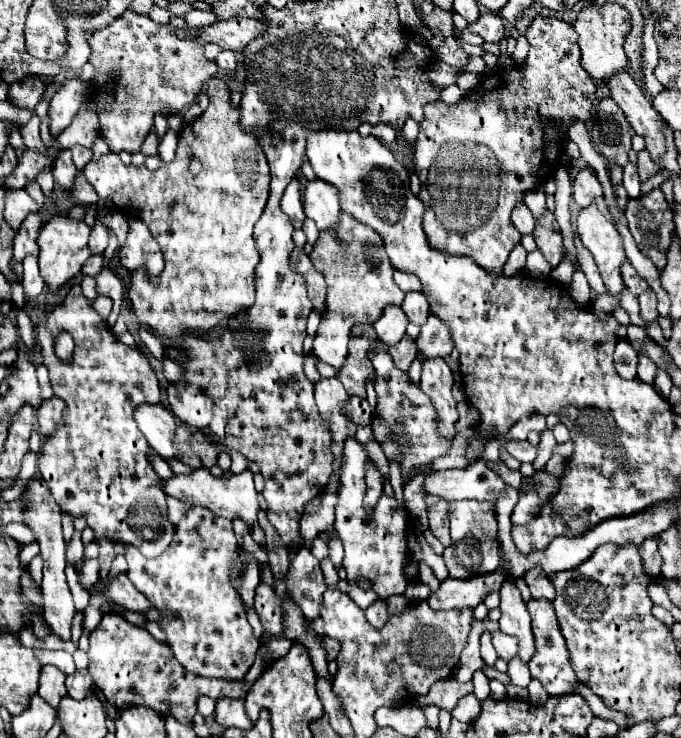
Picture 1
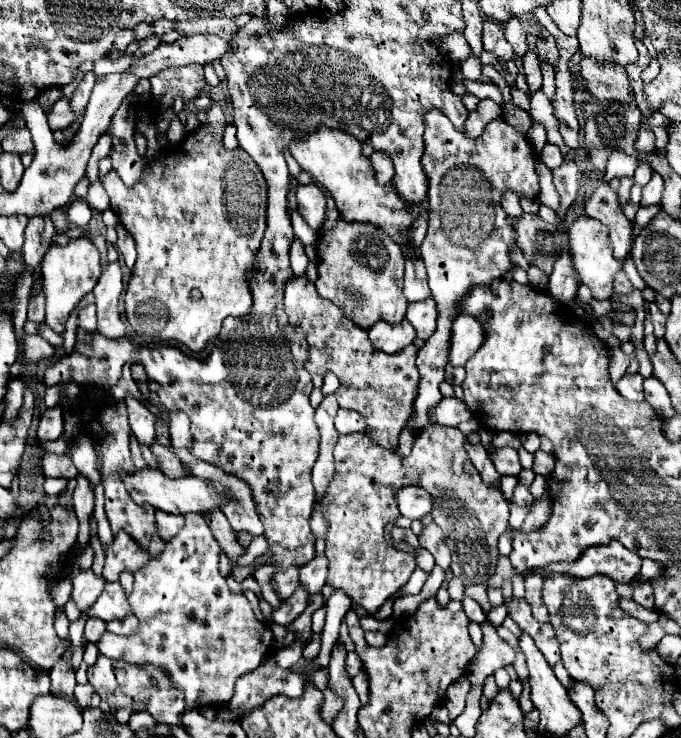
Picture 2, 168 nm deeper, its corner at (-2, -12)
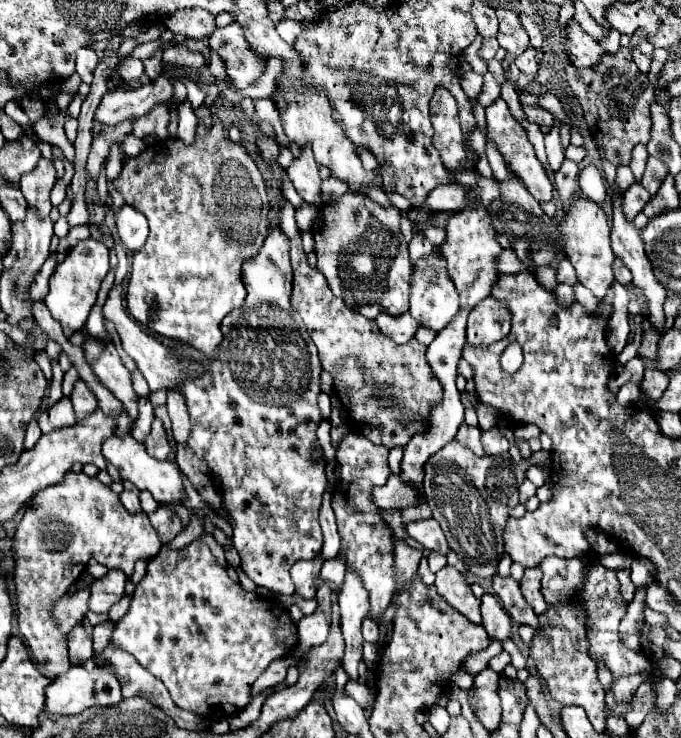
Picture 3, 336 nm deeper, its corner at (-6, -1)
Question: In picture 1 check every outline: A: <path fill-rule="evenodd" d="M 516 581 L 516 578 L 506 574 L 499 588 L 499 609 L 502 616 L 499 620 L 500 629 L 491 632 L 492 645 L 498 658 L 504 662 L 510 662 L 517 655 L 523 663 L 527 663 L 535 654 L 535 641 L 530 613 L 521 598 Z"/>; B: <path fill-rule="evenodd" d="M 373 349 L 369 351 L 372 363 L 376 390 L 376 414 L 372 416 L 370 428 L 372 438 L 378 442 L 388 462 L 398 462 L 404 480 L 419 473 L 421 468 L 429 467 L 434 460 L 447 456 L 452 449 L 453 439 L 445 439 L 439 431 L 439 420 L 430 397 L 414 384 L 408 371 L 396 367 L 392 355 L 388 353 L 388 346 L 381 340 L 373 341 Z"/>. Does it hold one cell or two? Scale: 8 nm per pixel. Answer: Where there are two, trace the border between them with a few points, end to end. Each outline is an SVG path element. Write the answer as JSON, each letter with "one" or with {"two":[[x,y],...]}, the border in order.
{"A":{"two":[[499,630],[512,635],[517,640],[517,654]]},"B":"one"}

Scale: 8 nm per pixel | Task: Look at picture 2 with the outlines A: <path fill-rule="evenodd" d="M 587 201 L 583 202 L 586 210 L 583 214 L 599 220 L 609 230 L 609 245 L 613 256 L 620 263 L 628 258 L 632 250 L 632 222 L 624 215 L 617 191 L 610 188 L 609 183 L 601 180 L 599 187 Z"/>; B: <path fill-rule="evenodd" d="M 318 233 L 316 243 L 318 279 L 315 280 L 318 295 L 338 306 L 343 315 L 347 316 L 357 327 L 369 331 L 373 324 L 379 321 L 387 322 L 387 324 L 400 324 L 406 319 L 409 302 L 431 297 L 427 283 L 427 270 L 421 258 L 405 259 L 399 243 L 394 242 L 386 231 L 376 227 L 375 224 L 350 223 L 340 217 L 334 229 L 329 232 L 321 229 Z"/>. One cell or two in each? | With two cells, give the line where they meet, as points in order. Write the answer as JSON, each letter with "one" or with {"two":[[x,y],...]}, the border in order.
{"A":"one","B":{"two":[[405,259],[402,294],[409,301]]}}

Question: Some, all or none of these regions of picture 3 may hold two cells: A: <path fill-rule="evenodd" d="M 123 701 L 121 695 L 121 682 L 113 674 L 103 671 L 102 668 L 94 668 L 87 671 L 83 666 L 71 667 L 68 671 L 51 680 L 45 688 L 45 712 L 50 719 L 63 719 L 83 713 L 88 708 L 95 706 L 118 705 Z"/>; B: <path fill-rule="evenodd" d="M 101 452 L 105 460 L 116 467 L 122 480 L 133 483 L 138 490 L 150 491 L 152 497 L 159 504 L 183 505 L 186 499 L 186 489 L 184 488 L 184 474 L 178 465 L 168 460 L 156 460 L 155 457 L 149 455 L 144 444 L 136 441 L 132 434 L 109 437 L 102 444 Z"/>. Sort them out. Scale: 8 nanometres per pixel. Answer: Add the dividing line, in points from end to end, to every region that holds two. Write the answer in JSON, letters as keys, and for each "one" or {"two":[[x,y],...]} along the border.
{"A":"one","B":"one"}

